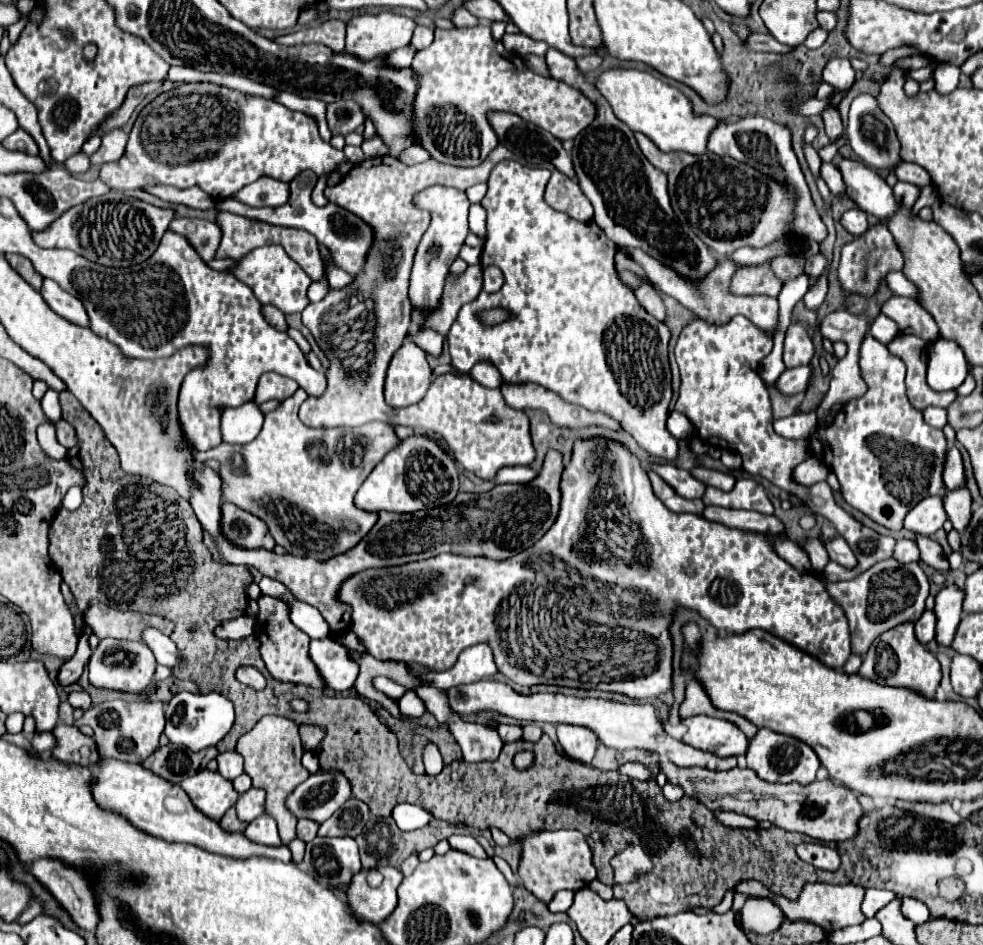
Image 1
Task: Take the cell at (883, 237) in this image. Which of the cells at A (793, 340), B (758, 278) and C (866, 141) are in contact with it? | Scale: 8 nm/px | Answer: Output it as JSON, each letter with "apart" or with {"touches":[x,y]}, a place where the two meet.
{"A":"apart","B":"apart","C":"apart"}

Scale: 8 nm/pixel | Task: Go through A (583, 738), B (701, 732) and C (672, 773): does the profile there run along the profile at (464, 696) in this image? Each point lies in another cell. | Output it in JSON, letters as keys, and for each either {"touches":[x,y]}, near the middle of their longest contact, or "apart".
{"A":{"touches":[582,725]},"B":{"touches":[706,750]},"C":{"touches":[697,766]}}

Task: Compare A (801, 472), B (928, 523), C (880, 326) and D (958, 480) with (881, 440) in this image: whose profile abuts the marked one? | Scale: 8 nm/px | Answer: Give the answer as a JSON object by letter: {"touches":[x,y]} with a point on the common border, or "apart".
{"A":{"touches":[821,459]},"B":{"touches":[915,505]},"C":{"touches":[876,339]},"D":{"touches":[943,470]}}

